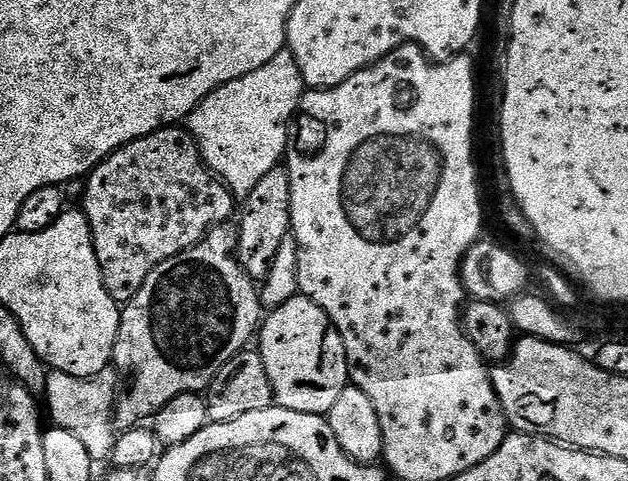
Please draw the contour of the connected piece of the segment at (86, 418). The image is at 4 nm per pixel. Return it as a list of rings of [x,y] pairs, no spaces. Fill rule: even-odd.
[[[106,369],[90,379],[71,377],[62,371],[50,370],[45,376],[45,393],[43,403],[49,406],[52,426],[67,429],[67,433],[75,433],[83,445],[87,445],[87,453],[95,461],[112,460],[118,430],[113,421],[113,410],[117,408],[119,394],[119,375],[116,370]]]

